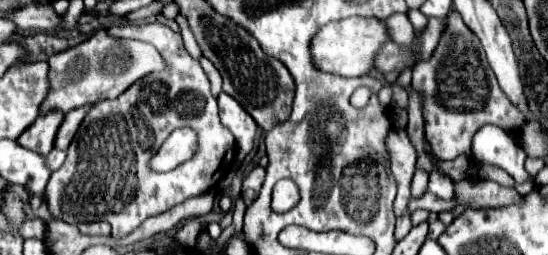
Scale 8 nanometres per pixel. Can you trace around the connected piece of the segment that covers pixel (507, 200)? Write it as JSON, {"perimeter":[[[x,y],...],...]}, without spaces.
{"perimeter":[[[460,180],[454,188],[456,202],[462,208],[496,208],[496,206],[510,206],[520,204],[524,196],[520,196],[516,190],[504,188],[498,182],[492,180],[480,180],[474,186],[470,186],[466,180]]]}

